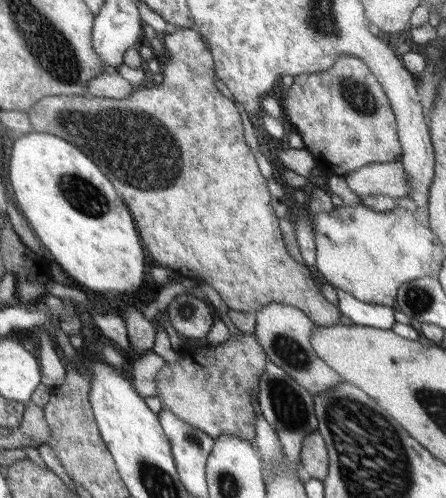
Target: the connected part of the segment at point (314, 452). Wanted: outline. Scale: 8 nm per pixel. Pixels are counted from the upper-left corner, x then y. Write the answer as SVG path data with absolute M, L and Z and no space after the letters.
M318 430L305 438L301 448L300 464L305 477L323 482L329 475L329 451L324 437Z

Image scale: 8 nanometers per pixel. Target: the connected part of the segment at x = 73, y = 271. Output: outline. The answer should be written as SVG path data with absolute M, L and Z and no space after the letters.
M30 132L12 144L8 174L8 186L11 187L14 203L20 208L33 234L50 250L54 256L53 261L63 268L70 279L96 292L113 290L117 293L130 293L140 288L146 274L146 254L142 250L136 221L100 167L77 145L52 134Z

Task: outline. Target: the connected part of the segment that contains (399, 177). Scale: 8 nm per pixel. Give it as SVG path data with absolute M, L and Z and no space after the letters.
M396 161L370 163L345 175L347 184L358 197L386 195L392 198L409 196L409 176L405 165Z

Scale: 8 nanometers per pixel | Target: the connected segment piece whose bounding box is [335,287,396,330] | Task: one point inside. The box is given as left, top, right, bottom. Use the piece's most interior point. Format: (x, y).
(379, 316)

